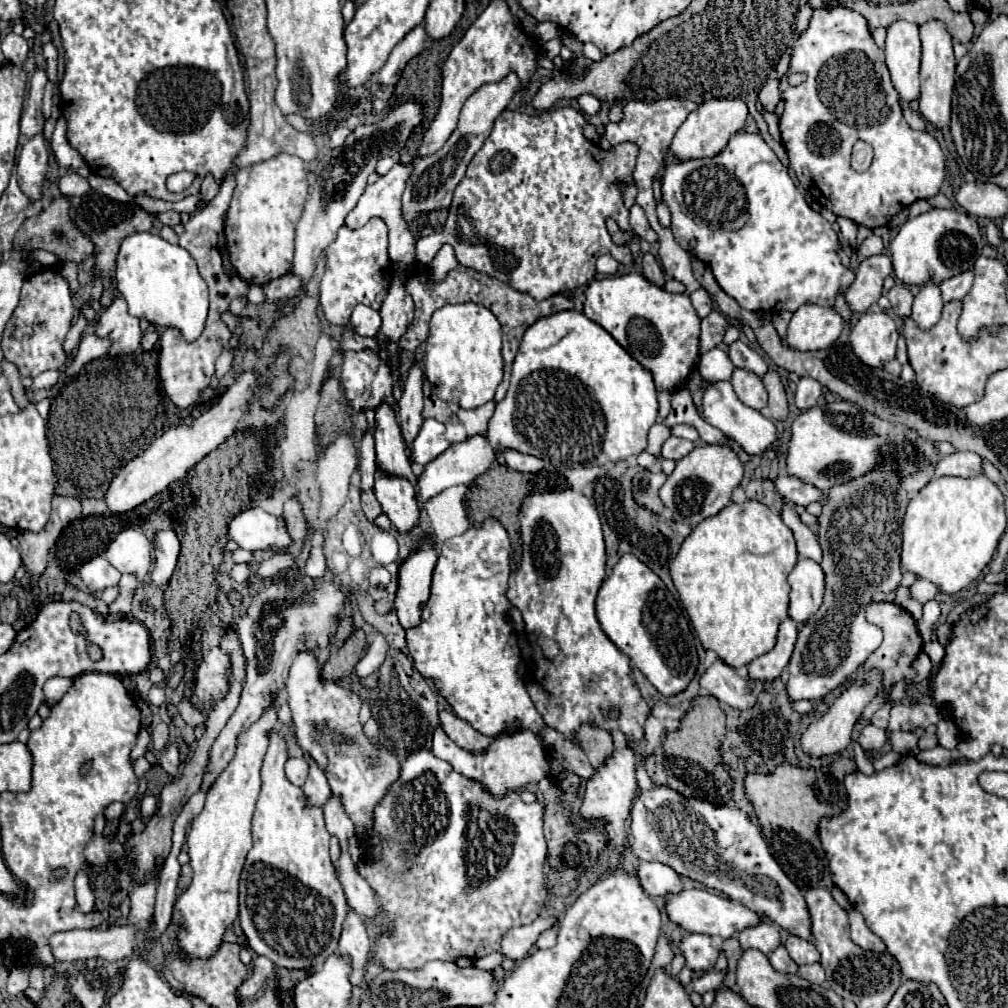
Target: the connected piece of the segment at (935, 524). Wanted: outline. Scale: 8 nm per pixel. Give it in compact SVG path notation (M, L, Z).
M985 475L975 477L939 477L929 481L917 495L911 497L903 519L903 551L901 565L905 571L917 573L921 579L929 579L939 585L943 593L957 593L975 581L985 565L991 561L999 537L1005 531L1005 497L1001 489Z

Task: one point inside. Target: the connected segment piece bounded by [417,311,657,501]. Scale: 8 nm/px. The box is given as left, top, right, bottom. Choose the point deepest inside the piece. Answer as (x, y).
(569, 372)

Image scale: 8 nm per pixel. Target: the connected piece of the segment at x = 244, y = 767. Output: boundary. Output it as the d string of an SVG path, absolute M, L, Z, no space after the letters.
M273 695L273 705L263 711L263 715L237 737L237 751L229 765L217 775L207 791L207 801L203 811L191 821L187 833L189 857L193 867L193 881L185 893L175 903L173 923L177 927L175 941L177 947L189 957L211 957L223 941L227 925L231 925L237 915L237 887L239 875L245 865L247 851L253 847L251 841L251 817L255 811L255 801L261 789L261 763L269 747L269 733L277 729L277 705L279 695Z

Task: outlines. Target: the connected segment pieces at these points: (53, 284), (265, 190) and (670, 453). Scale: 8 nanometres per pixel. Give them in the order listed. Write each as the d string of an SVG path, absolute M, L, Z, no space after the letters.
M47 267L29 281L23 283L19 305L9 319L3 333L3 353L5 359L19 367L23 377L37 377L49 369L63 369L67 363L63 341L71 327L73 303L67 279L63 279L55 267Z
M279 153L267 161L233 171L235 191L225 215L225 237L231 265L251 285L265 285L271 279L291 273L295 225L301 219L309 193L305 161Z
M671 435L671 437L663 443L663 447L661 447L661 457L663 457L663 459L679 461L679 459L685 457L687 453L691 453L693 447L695 447L695 445L693 445L691 441L681 439L681 437L673 437L673 435Z

